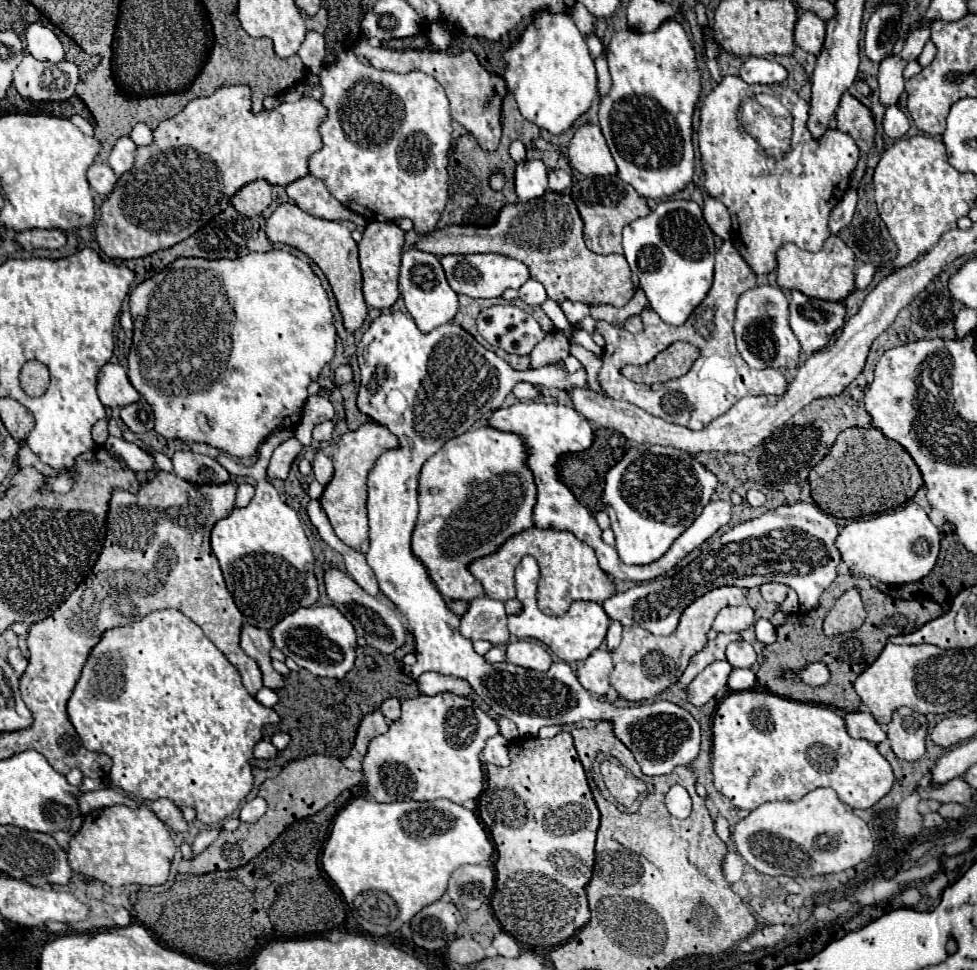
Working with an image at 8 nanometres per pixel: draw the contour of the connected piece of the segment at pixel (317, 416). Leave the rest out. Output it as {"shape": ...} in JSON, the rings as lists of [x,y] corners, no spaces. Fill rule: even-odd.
{"shape":[[[320,395],[310,397],[306,401],[304,409],[302,409],[302,417],[300,417],[300,423],[298,423],[296,431],[294,431],[294,437],[302,445],[308,447],[312,443],[312,429],[314,429],[314,425],[330,421],[332,417],[334,417],[334,409],[332,409],[332,403],[326,397],[320,397]]]}

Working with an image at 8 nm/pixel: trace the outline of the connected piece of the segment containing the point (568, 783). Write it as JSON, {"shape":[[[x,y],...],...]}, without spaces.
{"shape":[[[568,731],[552,739],[518,739],[510,743],[512,765],[498,767],[486,763],[488,787],[478,797],[478,813],[496,845],[496,885],[492,893],[492,911],[502,929],[530,947],[554,947],[572,937],[590,919],[584,885],[592,875],[594,841],[600,813],[592,799],[582,763]]]}

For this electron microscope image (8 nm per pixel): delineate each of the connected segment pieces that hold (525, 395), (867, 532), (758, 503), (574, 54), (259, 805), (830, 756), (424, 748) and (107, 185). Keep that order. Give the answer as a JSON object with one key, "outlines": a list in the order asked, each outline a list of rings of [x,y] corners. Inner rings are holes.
{"outlines":[[[[524,381],[516,383],[514,389],[512,389],[512,393],[514,393],[514,397],[518,401],[536,401],[540,397],[540,391],[532,383],[524,383]]],[[[908,503],[900,511],[848,521],[836,537],[836,547],[852,575],[882,583],[912,583],[932,571],[940,549],[940,535],[926,511],[916,503]]],[[[748,489],[746,497],[744,497],[744,503],[750,505],[750,507],[762,507],[766,503],[766,495],[758,489]]],[[[538,11],[534,15],[532,23],[516,39],[516,43],[504,53],[504,61],[506,61],[504,81],[506,81],[508,93],[514,95],[522,117],[536,123],[542,129],[548,129],[550,133],[558,135],[558,133],[566,131],[584,111],[590,109],[592,99],[596,97],[594,59],[590,57],[586,41],[568,13],[558,13],[558,17],[556,17],[550,11]]],[[[254,797],[252,801],[248,801],[242,809],[240,809],[240,821],[246,823],[254,823],[258,817],[262,817],[266,813],[266,801],[262,797]]],[[[770,691],[730,693],[716,711],[712,725],[712,775],[714,787],[738,809],[752,811],[766,801],[798,801],[818,787],[832,787],[840,801],[854,809],[868,809],[880,801],[894,783],[890,763],[866,739],[854,739],[846,733],[842,715],[824,705],[800,703],[774,695]]],[[[436,693],[412,699],[400,699],[402,717],[394,721],[384,735],[378,735],[370,741],[368,751],[362,759],[362,773],[366,777],[366,791],[378,803],[392,801],[434,801],[450,799],[454,803],[464,803],[466,799],[476,799],[484,789],[484,773],[480,753],[486,745],[486,739],[498,733],[498,725],[488,717],[470,697],[460,697],[454,693]]],[[[92,163],[92,167],[88,169],[88,183],[96,193],[106,197],[110,195],[116,183],[116,177],[114,177],[114,171],[106,163]]]]}

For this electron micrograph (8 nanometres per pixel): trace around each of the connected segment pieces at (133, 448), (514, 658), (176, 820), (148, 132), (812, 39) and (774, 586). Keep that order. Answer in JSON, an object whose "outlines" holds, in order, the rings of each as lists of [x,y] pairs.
{"outlines":[[[[108,437],[104,447],[108,447],[108,451],[112,451],[124,463],[124,467],[128,467],[132,471],[148,471],[148,469],[156,467],[154,457],[150,453],[142,451],[138,445],[128,443],[124,439]]],[[[514,639],[512,643],[508,643],[506,661],[534,671],[546,671],[552,665],[550,653],[540,643],[524,639]]],[[[156,799],[150,803],[150,809],[156,813],[156,817],[166,823],[172,831],[186,831],[188,823],[182,819],[180,809],[170,799]]],[[[138,123],[138,125],[132,129],[130,139],[132,139],[136,145],[148,145],[148,143],[152,143],[152,129],[146,127],[144,123]]],[[[804,11],[798,15],[796,27],[794,27],[794,41],[798,47],[802,47],[806,53],[820,53],[820,47],[824,43],[826,35],[826,23],[812,11]]],[[[764,583],[760,587],[760,593],[768,603],[780,603],[780,601],[784,601],[788,587],[782,585],[782,583]]]]}

